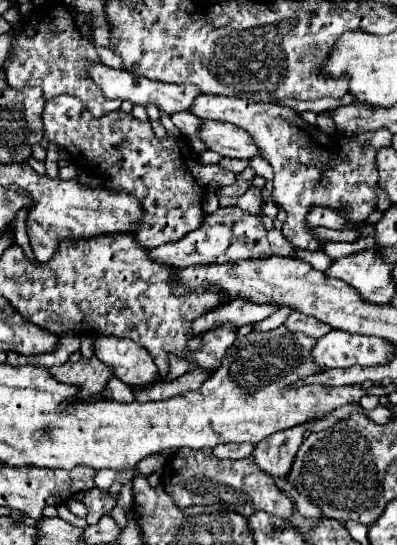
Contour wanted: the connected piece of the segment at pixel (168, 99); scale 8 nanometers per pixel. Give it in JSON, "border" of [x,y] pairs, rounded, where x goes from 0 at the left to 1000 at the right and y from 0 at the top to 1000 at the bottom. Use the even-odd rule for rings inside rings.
{"border":[[[237,114],[222,125],[227,143],[237,147],[237,154],[247,154],[247,161],[257,165],[257,172],[277,183],[322,183],[332,191],[353,191],[353,194],[373,194],[373,191],[393,191],[398,202],[408,206],[448,206],[448,202],[479,202],[484,183],[504,172],[499,161],[489,161],[484,154],[408,154],[408,150],[388,150],[388,147],[368,147],[358,139],[338,139],[332,132],[317,128],[287,128],[262,121],[257,114]]]}

